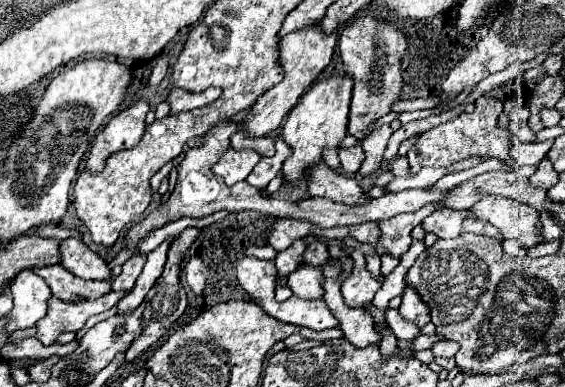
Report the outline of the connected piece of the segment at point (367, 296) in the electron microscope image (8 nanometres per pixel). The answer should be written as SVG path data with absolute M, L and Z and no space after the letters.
M354 249L350 253L350 257L354 259L354 269L348 275L348 279L342 283L342 297L348 307L362 307L364 303L374 299L374 295L382 287L382 283L374 275L370 275L370 271L366 269L362 251Z

